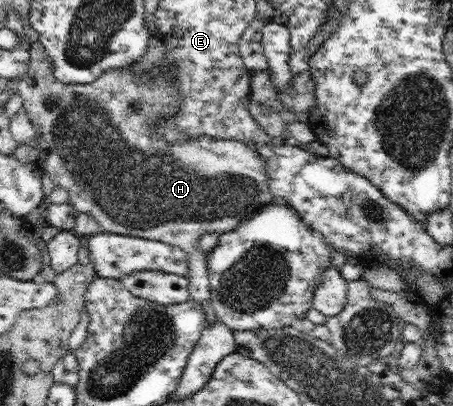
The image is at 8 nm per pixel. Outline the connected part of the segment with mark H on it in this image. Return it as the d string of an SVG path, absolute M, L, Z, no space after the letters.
M158 36L149 38L147 51L140 62L134 62L128 68L108 70L98 80L86 85L60 83L54 77L48 53L39 40L29 46L29 58L30 68L18 79L17 94L24 101L23 108L38 136L38 168L46 172L55 185L68 192L68 203L76 213L86 213L95 218L99 230L160 240L187 252L189 267L185 276L189 298L204 307L206 327L212 326L217 318L209 302L207 253L198 249L198 240L208 233L232 232L242 220L273 202L273 195L268 190L266 161L240 140L214 140L201 135L181 144L170 144L158 137L160 131L156 124L162 124L165 118L176 114L180 108L178 84L170 75L174 65L166 73L148 79L150 68L166 62L164 41Z

